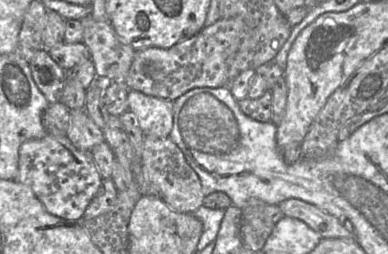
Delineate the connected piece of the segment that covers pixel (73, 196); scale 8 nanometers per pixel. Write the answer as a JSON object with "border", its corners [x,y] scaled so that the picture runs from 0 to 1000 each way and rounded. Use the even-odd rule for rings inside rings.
{"border":[[[119,528],[52,575],[41,709],[72,732],[131,846],[175,870],[209,870],[265,705],[235,594],[196,583],[173,531]]]}

